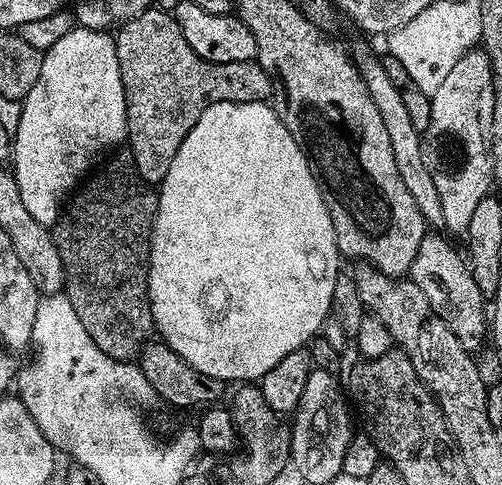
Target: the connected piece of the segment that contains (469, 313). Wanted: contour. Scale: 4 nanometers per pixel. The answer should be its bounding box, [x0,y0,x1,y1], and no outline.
[410,234,486,349]

